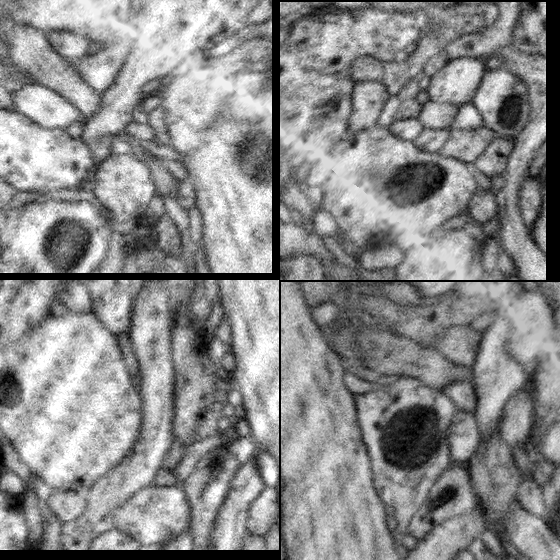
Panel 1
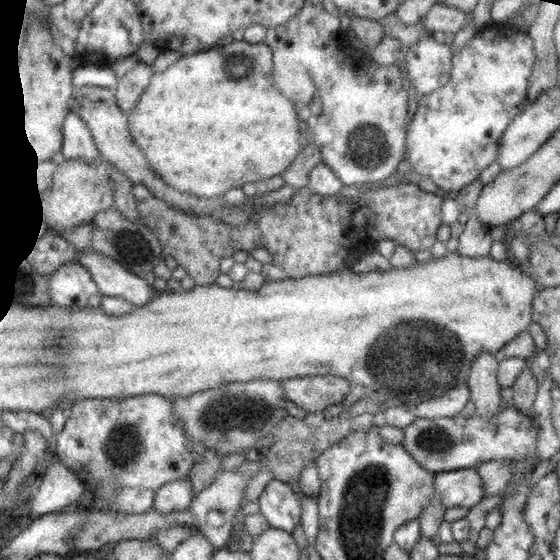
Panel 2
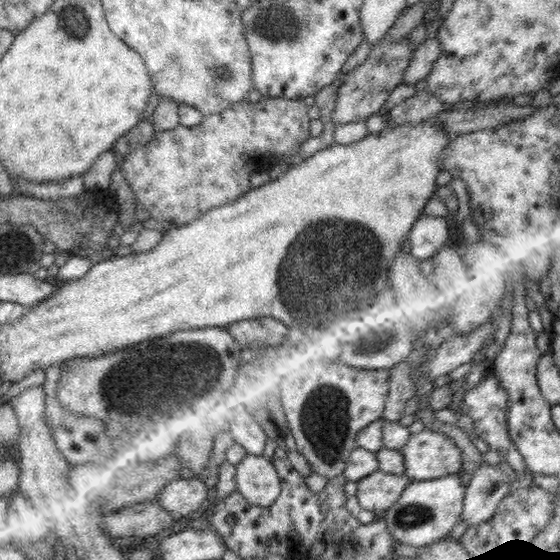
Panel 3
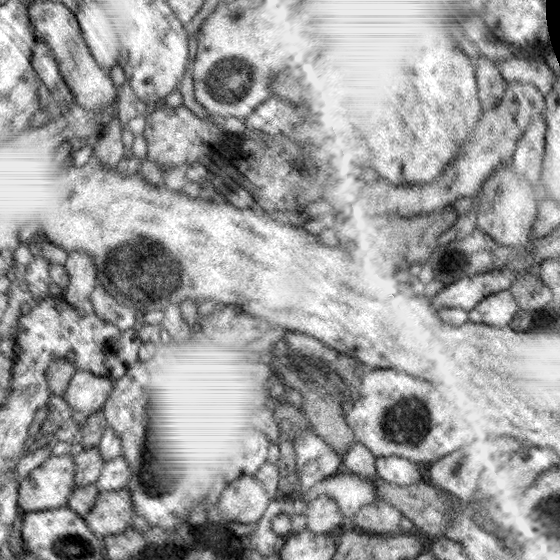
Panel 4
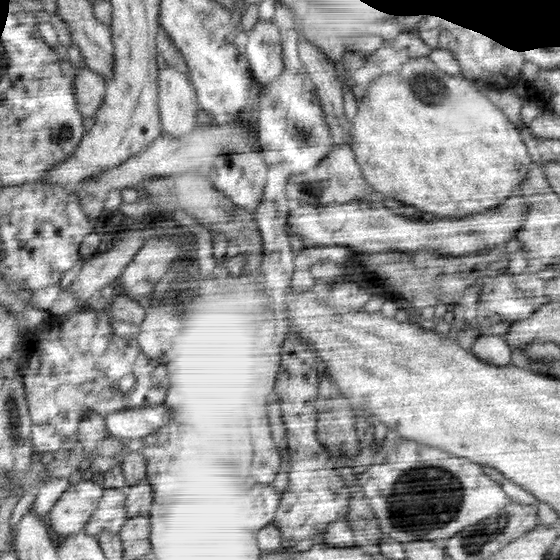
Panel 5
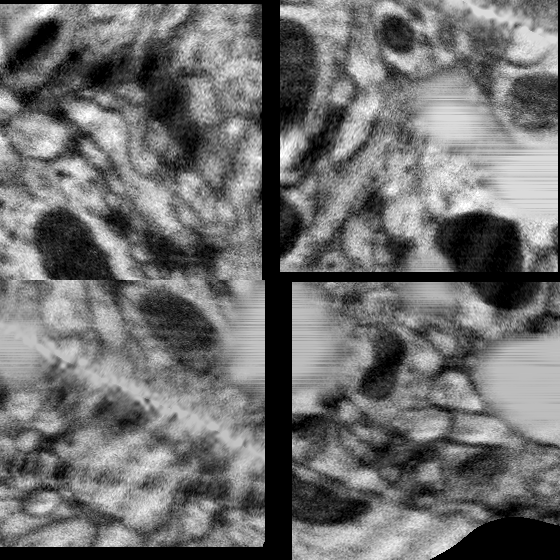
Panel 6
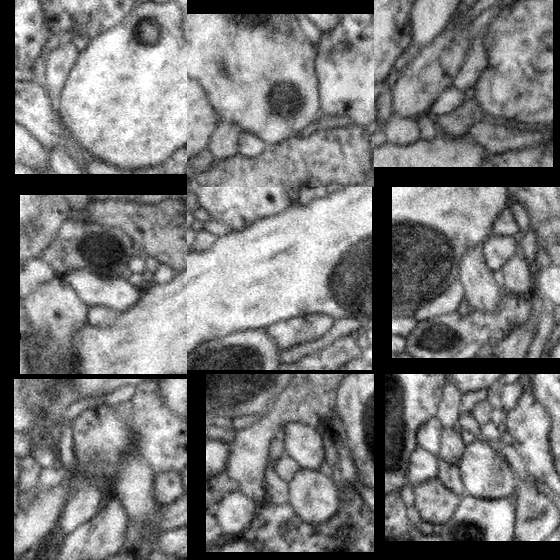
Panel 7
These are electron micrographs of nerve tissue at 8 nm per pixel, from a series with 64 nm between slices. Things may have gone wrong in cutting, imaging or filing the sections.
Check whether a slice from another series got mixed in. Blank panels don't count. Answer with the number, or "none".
6

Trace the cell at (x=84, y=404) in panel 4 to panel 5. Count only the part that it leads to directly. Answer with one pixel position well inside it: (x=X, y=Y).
(x=135, y=424)

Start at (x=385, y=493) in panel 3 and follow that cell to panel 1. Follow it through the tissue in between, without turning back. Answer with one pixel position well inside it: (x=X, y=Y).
(x=469, y=145)

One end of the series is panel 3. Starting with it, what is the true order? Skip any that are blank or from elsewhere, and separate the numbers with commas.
3, 7, 2, 4, 1, 5

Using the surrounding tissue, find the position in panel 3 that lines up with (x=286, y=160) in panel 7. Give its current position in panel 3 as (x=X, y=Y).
(x=229, y=131)

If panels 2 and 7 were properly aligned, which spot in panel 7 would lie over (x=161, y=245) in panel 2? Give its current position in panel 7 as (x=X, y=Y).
(x=127, y=242)

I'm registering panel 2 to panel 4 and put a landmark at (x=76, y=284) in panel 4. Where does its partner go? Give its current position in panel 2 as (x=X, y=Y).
(x=485, y=382)

